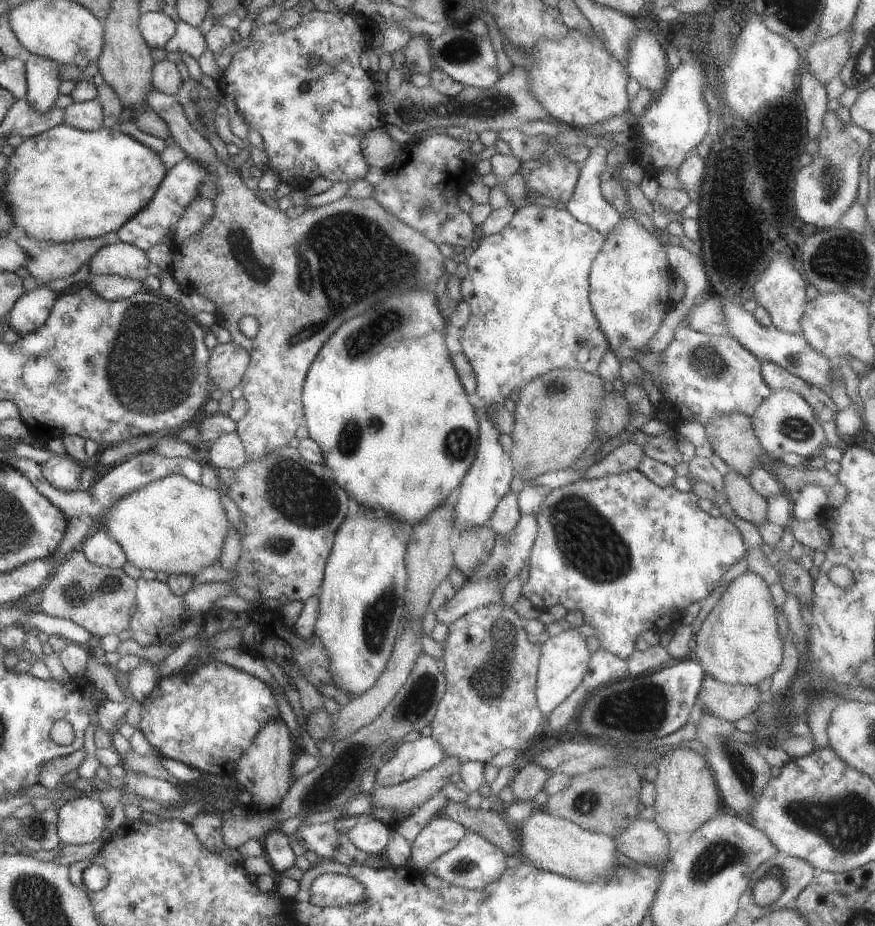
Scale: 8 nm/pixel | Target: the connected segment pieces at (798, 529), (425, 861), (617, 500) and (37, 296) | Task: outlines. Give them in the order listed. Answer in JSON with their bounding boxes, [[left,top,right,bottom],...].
[[787,518,832,552],[409,814,468,872],[522,470,746,658],[10,283,58,335]]

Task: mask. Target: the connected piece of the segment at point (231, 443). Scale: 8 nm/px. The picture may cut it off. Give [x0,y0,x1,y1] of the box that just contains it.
[209,432,244,471]

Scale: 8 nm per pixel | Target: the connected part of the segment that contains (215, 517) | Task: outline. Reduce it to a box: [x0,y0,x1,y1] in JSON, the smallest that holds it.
[103,474,228,575]

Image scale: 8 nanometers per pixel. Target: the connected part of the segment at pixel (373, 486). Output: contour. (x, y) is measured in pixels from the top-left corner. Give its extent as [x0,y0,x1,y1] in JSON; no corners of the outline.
[301,287,479,527]

